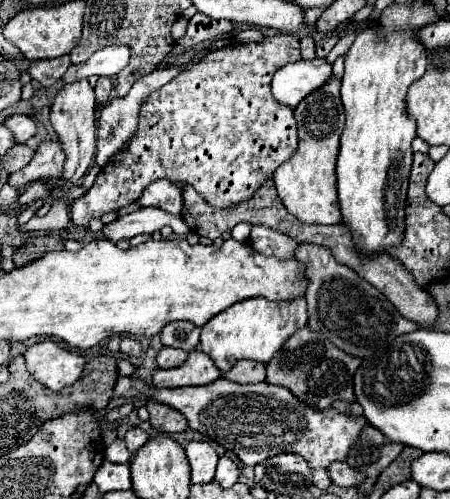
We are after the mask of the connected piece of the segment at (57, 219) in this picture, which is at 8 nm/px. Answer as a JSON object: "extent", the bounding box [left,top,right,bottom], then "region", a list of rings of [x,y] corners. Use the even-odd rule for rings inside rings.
{"extent":[20,186,86,232],"region":[[[81,186],[72,188],[53,203],[44,218],[34,216],[20,230],[22,232],[32,232],[32,230],[60,230],[65,228],[70,221],[68,206],[73,200],[82,197],[85,193],[86,190]]]}

